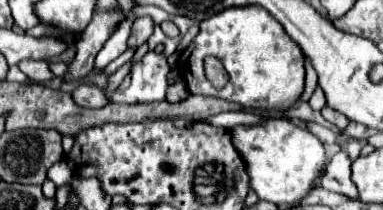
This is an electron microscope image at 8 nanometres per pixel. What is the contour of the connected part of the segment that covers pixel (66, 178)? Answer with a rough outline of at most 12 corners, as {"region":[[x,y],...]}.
{"region":[[64,159],[52,165],[48,179],[56,189],[72,183]]}

